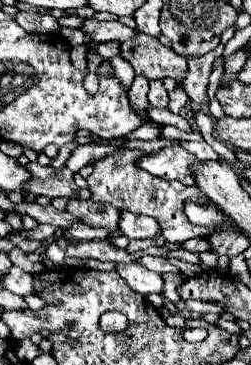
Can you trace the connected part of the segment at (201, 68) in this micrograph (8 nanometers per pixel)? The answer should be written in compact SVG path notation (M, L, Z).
M219 44L215 51L207 53L205 57L199 59L189 59L189 73L183 79L183 89L189 95L191 101L199 103L199 105L209 105L209 95L207 95L207 85L209 85L209 75L211 75L211 65L217 57L221 57L224 52L225 45Z

